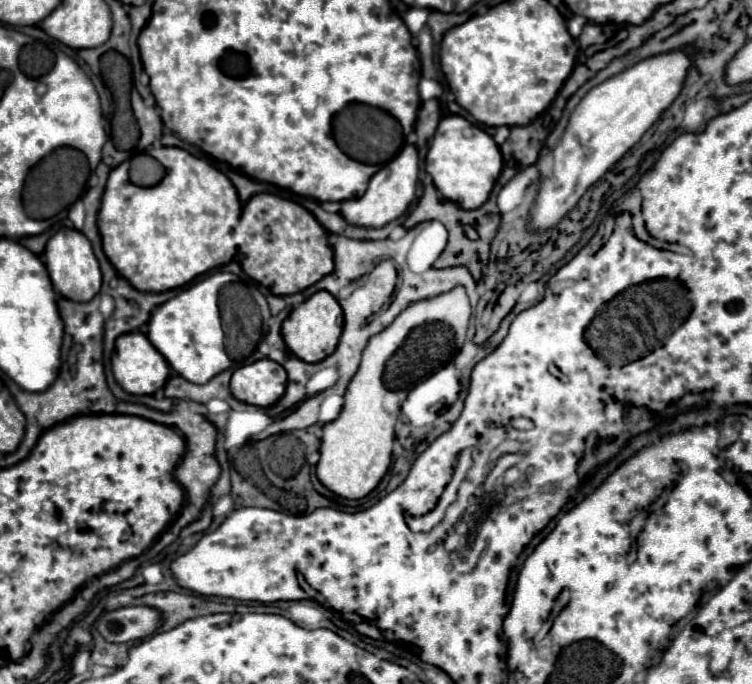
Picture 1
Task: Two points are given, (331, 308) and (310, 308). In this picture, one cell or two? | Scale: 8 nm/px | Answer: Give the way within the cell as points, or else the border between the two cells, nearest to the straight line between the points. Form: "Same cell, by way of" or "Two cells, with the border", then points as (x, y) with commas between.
Same cell, by way of (317, 299)

